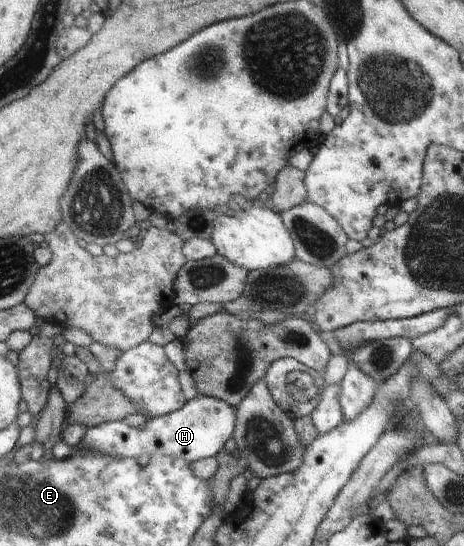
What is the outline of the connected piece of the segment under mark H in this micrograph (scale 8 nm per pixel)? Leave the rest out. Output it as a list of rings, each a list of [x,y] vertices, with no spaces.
[[[200,395],[185,403],[179,411],[150,417],[139,429],[126,425],[122,420],[90,427],[80,439],[78,447],[85,452],[100,452],[103,455],[122,458],[137,459],[143,453],[150,457],[161,454],[184,459],[190,463],[201,458],[215,457],[231,439],[234,429],[235,408],[207,395]]]

